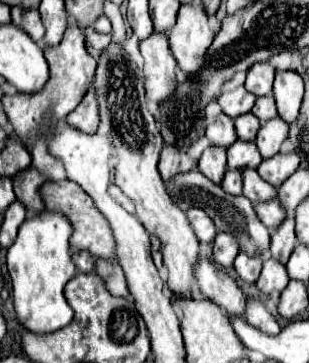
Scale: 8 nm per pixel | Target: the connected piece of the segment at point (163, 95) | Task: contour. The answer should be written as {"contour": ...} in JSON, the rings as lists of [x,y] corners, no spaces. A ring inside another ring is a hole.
{"contour":[[[152,33],[140,43],[140,53],[144,57],[146,95],[160,105],[176,89],[176,59],[170,53],[168,35]]]}

